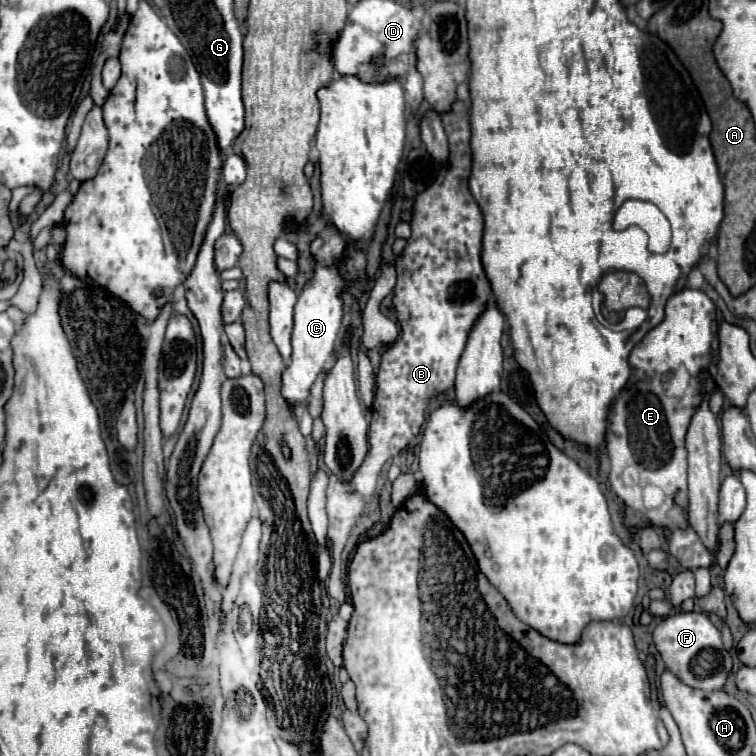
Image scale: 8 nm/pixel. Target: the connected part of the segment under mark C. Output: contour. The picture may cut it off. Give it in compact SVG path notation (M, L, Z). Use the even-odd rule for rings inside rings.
M331 226L323 228L317 234L315 242L311 244L311 254L317 262L315 274L313 274L311 282L307 282L307 286L299 294L299 300L295 306L295 324L293 324L293 336L291 336L293 354L283 372L283 384L281 384L281 396L291 410L307 406L311 386L315 384L317 376L325 370L325 364L329 364L337 334L341 330L343 304L341 304L339 292L343 286L343 280L337 274L337 268L333 262L343 254L343 250L345 250L345 240Z

